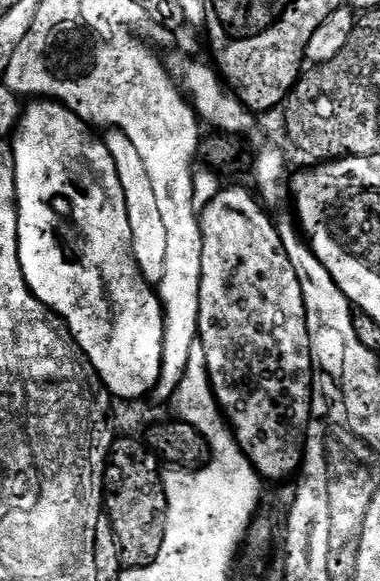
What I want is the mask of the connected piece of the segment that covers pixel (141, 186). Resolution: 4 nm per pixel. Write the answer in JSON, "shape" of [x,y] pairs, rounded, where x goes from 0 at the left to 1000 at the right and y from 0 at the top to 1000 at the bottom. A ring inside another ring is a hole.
{"shape":[[[287,225],[271,241],[282,260],[292,260],[292,274],[303,274],[303,294],[313,301],[313,315],[324,322],[324,336],[334,349],[334,377],[345,384],[345,418],[350,444],[371,461],[371,472],[392,482],[395,491],[421,492],[429,480],[432,446],[439,439],[439,396],[408,344],[408,327],[397,322],[397,301],[387,301],[387,286],[366,269],[355,246],[334,239],[316,225]]]}

